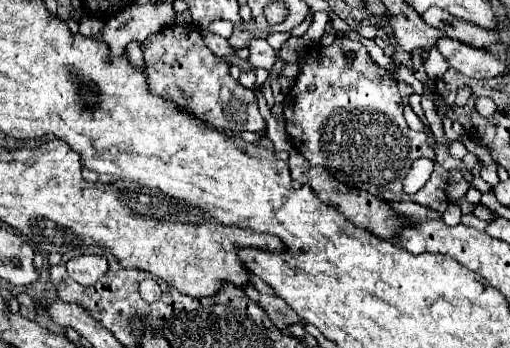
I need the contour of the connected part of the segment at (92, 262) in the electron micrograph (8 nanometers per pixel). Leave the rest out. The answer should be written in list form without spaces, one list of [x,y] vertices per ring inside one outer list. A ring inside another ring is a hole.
[[[82,255],[68,261],[66,271],[80,285],[94,285],[108,271],[108,261],[100,255]]]

